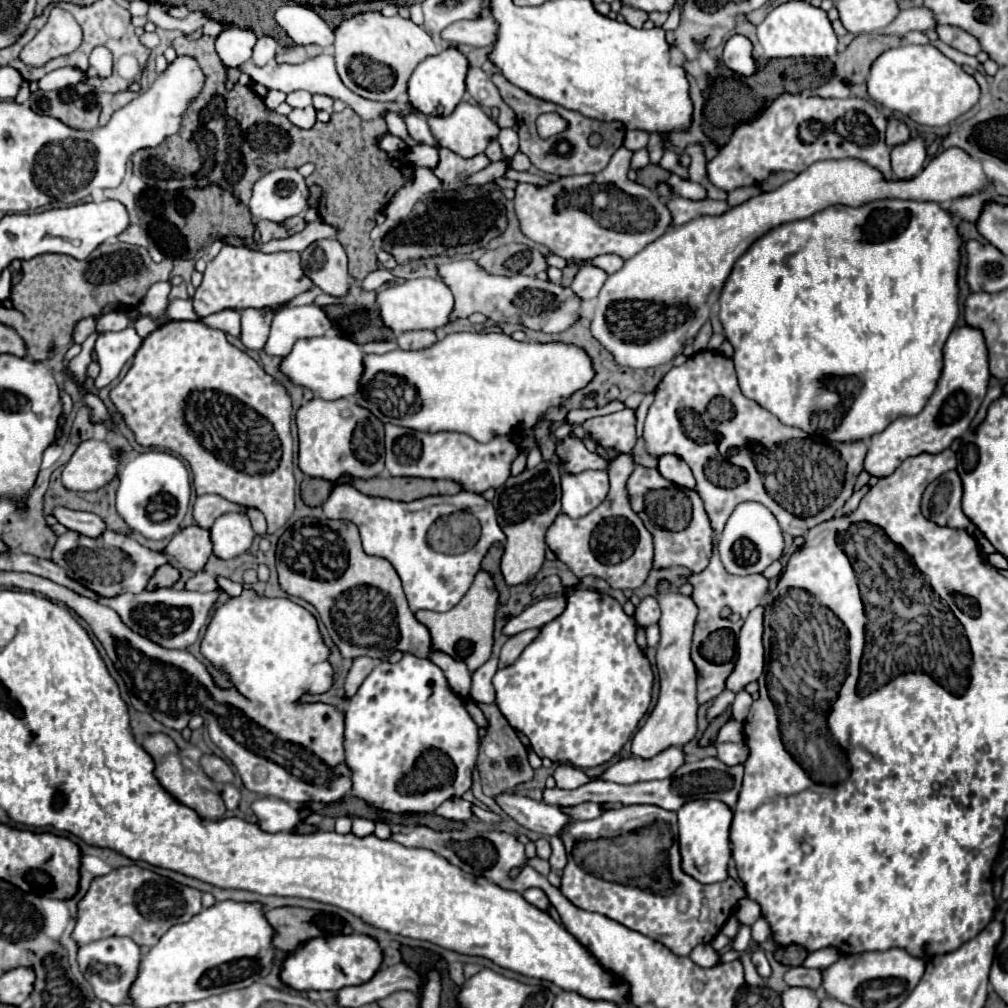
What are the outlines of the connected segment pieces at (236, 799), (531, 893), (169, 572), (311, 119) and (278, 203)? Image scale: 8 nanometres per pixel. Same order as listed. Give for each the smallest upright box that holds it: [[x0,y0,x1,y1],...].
[[222,785,240,809],[522,889,550,911],[146,565,180,591],[288,107,316,129],[250,169,308,223]]

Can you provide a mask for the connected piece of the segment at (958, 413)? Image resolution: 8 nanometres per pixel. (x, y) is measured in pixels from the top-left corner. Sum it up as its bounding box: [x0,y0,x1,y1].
[864,325,990,479]

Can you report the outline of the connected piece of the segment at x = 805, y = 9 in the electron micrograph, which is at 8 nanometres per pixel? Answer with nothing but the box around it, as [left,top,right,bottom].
[758,1,838,59]

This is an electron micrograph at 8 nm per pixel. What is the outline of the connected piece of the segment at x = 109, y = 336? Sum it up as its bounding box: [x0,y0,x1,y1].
[94,327,142,389]

